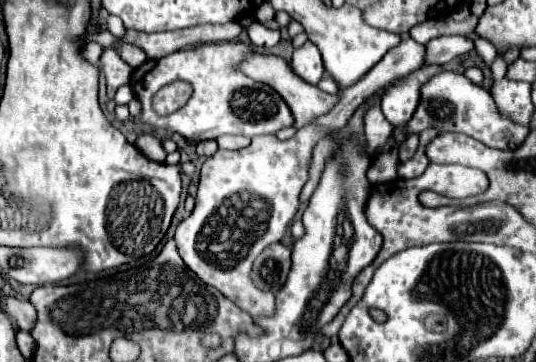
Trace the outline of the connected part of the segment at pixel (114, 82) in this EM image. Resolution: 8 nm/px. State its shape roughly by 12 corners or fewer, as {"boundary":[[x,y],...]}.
{"boundary":[[105,47],[97,65],[109,99],[130,83],[133,69],[115,47]]}

